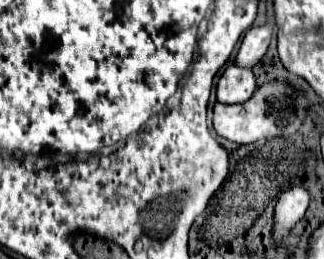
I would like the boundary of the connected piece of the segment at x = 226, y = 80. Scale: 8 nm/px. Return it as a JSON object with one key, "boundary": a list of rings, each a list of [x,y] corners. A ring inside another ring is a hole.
{"boundary":[[[231,64],[217,82],[217,102],[239,104],[251,98],[257,82],[251,68]]]}

